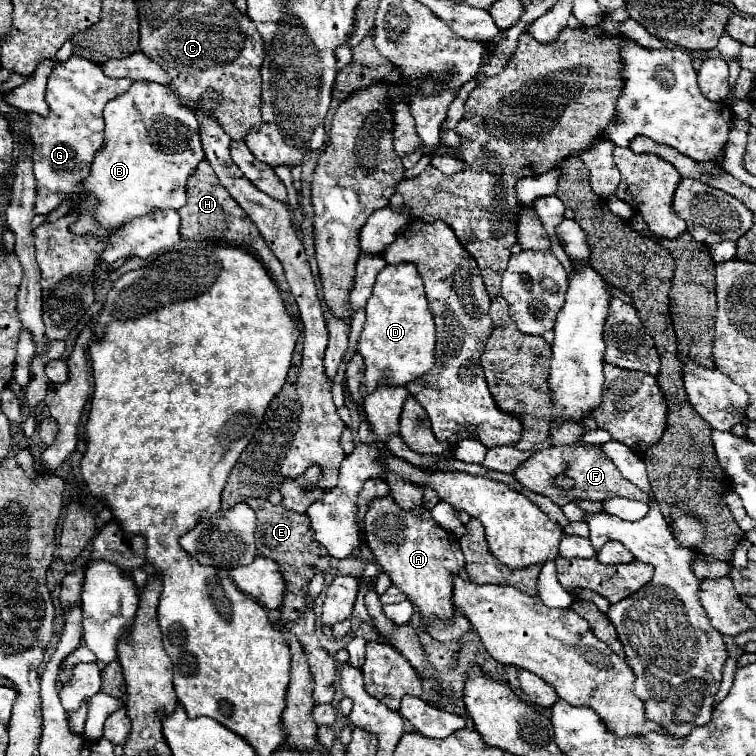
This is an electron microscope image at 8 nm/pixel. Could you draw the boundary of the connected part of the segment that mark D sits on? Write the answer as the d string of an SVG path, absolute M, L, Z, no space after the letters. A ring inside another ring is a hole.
M387 264L377 276L365 312L367 320L357 350L365 360L363 388L367 394L371 394L379 384L405 386L433 368L435 324L415 264Z

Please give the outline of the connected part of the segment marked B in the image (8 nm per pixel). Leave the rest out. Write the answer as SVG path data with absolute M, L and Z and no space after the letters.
M141 80L133 82L125 94L107 102L103 110L105 142L95 152L91 172L83 180L83 188L87 192L83 198L83 208L93 214L99 228L115 232L137 216L147 216L153 214L155 210L165 210L165 208L177 210L185 204L185 182L197 168L197 164L205 158L205 154L201 148L199 124L195 120L195 114L181 100L183 98L175 94L169 86Z

